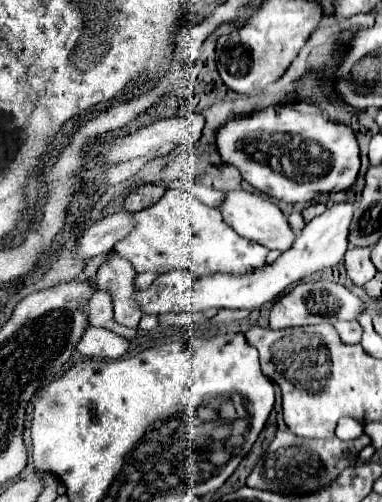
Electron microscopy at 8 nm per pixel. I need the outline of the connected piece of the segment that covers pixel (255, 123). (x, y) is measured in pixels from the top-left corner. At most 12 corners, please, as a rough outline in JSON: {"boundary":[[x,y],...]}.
{"boundary":[[265,108],[221,128],[223,162],[305,204],[349,190],[351,126]]}

